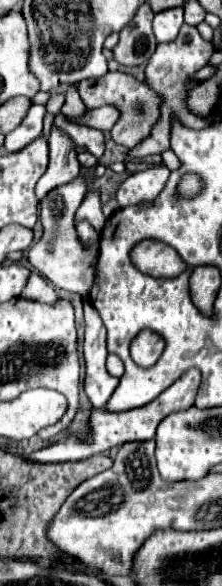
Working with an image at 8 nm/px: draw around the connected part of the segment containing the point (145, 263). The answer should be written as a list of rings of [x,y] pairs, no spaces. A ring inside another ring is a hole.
[[[141,241],[133,253],[133,261],[141,273],[155,277],[179,275],[185,271],[185,263],[177,251],[157,241]]]

